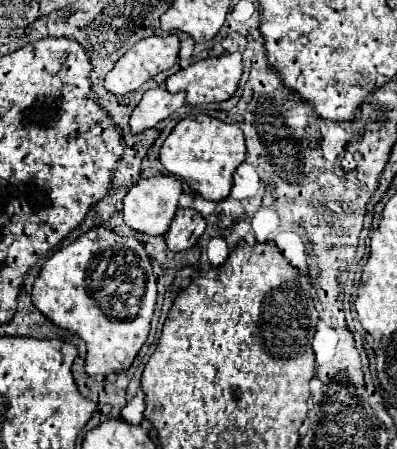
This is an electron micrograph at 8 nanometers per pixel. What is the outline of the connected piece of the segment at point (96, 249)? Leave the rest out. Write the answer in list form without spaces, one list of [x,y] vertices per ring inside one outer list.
[[[93,227],[77,241],[51,255],[33,283],[33,305],[57,327],[77,333],[87,345],[85,373],[111,375],[131,367],[149,335],[155,313],[157,279],[139,267],[143,245],[133,237],[119,237]]]

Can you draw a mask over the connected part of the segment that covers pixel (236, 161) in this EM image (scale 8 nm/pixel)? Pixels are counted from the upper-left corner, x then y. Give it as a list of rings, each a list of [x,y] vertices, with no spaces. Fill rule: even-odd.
[[[209,115],[185,117],[179,121],[161,147],[161,165],[183,179],[193,193],[209,201],[223,201],[233,185],[233,171],[245,161],[245,137],[237,125],[223,123]]]

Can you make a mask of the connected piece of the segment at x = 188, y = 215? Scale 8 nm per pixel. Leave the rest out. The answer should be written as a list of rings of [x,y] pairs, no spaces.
[[[177,209],[175,219],[165,233],[165,245],[169,251],[179,253],[191,249],[205,231],[205,219],[195,209]]]

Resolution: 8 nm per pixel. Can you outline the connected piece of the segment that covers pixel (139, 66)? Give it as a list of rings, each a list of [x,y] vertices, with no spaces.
[[[175,33],[167,35],[167,37],[141,39],[115,63],[115,67],[107,73],[103,85],[113,95],[125,95],[125,93],[137,91],[145,81],[149,81],[157,73],[171,69],[175,65],[175,61],[177,61],[177,55],[179,55],[179,37]]]

